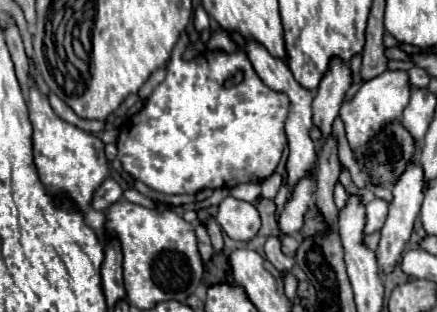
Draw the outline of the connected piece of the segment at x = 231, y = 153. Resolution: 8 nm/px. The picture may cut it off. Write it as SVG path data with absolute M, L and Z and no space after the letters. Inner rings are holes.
M186 33L180 35L174 45L172 59L168 63L166 79L152 91L144 109L130 117L120 127L118 137L118 159L122 161L124 171L146 183L150 189L164 195L182 195L182 193L198 193L202 189L218 189L218 187L234 187L244 181L262 181L270 177L286 147L284 121L288 115L290 101L284 93L272 91L258 79L252 69L250 59L246 59L244 51L224 53L224 51L204 51L194 59L186 61L182 55L188 47ZM242 69L244 79L232 87L224 87L224 81L232 79L234 73Z

